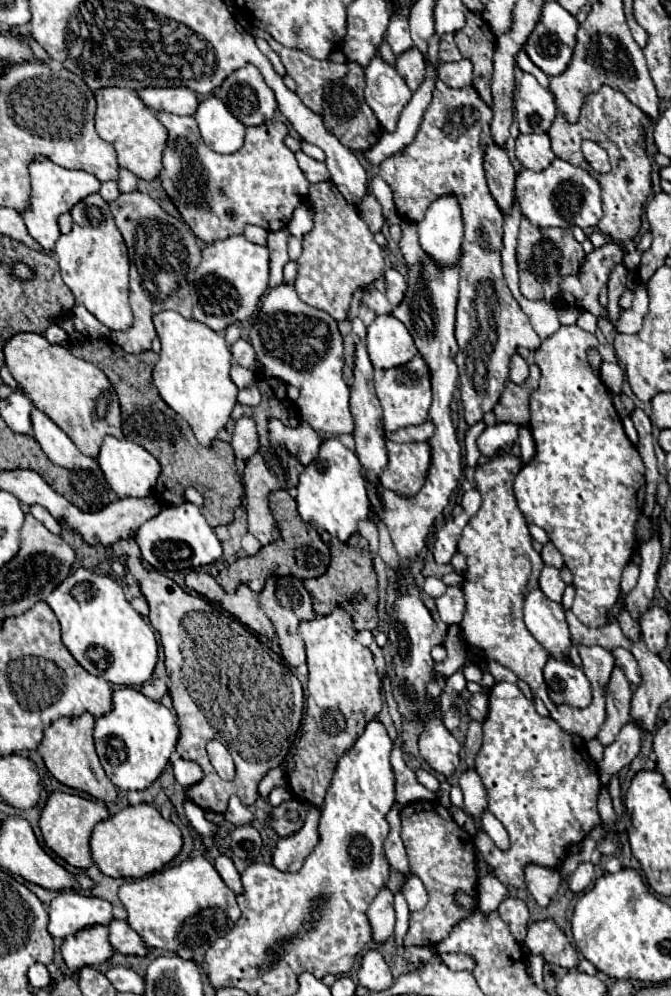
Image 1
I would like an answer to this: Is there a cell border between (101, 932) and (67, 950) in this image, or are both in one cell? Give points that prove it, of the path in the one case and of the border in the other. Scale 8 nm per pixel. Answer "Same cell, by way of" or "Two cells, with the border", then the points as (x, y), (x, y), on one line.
Same cell, by way of (82, 947)

